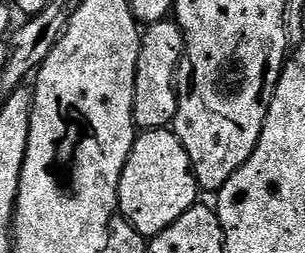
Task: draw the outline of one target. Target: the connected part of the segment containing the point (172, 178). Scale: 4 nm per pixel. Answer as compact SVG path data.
M171 129L145 130L132 146L128 166L140 167L136 171L132 171L132 168L125 169L124 177L120 179L119 213L141 234L155 236L165 230L173 220L171 213L160 214L156 206L180 202L191 196L192 189L197 189L198 183L195 173L190 169L188 153Z

